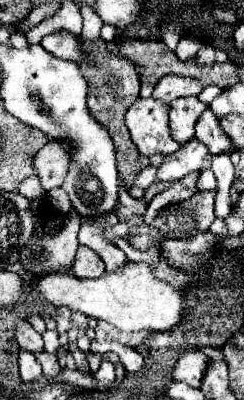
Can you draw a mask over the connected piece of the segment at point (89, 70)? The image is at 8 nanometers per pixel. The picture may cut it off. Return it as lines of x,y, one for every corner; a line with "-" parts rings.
84,41
84,47
88,51
88,59
82,63
82,73
88,81
88,111
94,113
94,119
98,119
98,123
102,123
102,127
106,127
108,135
114,141
114,149
116,149
116,165
118,165
118,175
122,179
122,185
126,189
130,189
134,185
134,179
140,173
138,167
138,149
134,147
130,133
124,125
124,113
126,109
138,99
138,91
140,91
140,79
136,75
134,63
122,55
112,53
104,43
88,43

